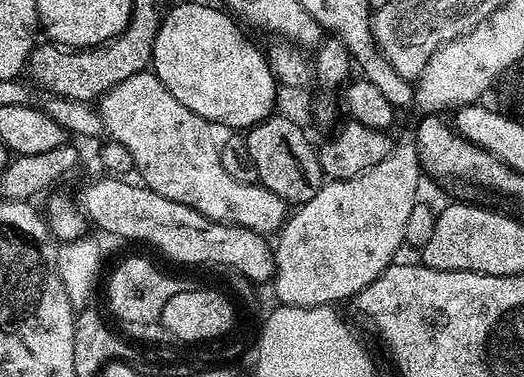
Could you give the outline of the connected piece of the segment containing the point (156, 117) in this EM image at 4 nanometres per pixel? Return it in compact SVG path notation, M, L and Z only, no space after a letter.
M146 69L135 73L135 77L127 77L127 81L119 81L119 85L101 96L95 108L101 118L104 134L109 134L112 142L123 145L135 171L137 167L141 174L140 182L155 193L171 201L179 201L179 205L187 205L216 223L237 224L264 235L274 234L284 226L287 218L285 200L261 184L240 183L235 181L235 177L229 176L223 169L223 161L219 161L219 143L213 140L214 128L209 120L191 113L183 101L175 101L167 85L163 85L163 81L159 81L152 70Z

